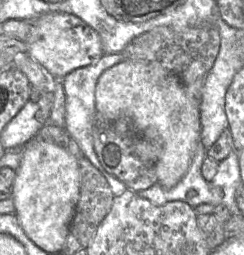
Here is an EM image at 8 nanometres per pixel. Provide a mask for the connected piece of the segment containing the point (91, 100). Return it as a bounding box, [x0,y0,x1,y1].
[62,54,128,196]

